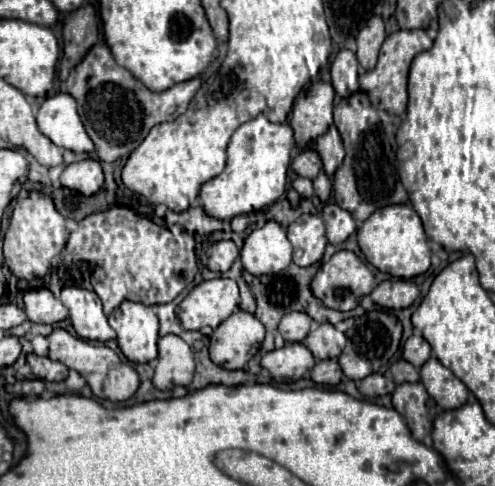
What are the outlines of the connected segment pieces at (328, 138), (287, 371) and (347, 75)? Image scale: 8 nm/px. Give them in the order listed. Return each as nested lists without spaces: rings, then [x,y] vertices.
[[[336,126],[328,128],[328,132],[324,136],[318,136],[314,140],[314,148],[322,158],[324,164],[324,172],[328,176],[332,176],[336,172],[336,168],[342,164],[344,160],[344,146],[342,146],[342,138],[336,130]]]
[[[302,342],[284,344],[262,356],[262,368],[266,368],[276,382],[300,380],[314,366],[314,356]]]
[[[340,50],[332,62],[332,86],[338,96],[346,98],[358,90],[358,60],[350,50]]]

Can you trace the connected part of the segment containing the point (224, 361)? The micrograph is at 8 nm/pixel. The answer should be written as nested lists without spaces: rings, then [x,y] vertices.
[[[236,310],[210,336],[210,358],[226,370],[240,370],[260,350],[264,326],[254,314]]]

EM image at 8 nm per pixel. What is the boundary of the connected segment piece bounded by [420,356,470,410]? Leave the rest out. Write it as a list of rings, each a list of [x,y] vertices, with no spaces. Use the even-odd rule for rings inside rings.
[[[430,356],[420,368],[420,382],[426,386],[428,394],[436,400],[436,404],[444,410],[460,408],[470,398],[466,384],[456,378],[452,370],[444,368],[434,356]]]

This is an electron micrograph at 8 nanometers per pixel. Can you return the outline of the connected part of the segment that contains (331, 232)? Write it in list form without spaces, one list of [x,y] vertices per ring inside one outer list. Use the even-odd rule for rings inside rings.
[[[326,204],[322,210],[322,220],[326,226],[326,238],[330,244],[344,242],[356,230],[354,218],[338,204]]]

